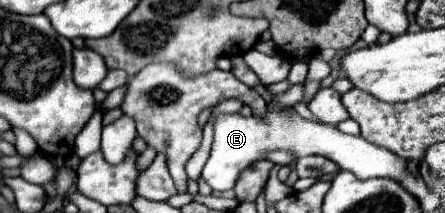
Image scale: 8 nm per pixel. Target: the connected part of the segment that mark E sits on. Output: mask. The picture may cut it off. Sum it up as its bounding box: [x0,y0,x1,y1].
[203,107,411,191]

